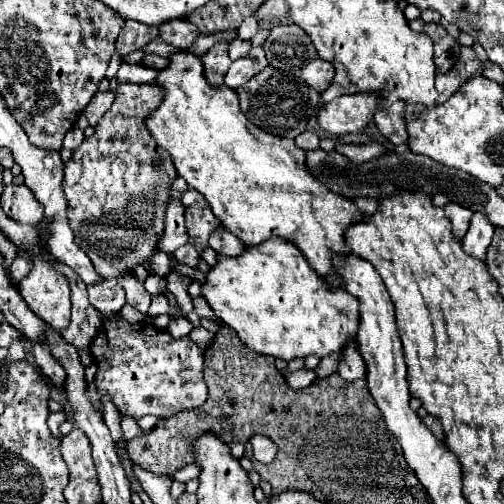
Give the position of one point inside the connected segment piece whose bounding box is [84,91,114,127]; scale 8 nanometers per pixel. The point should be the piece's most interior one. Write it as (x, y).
(101, 102)

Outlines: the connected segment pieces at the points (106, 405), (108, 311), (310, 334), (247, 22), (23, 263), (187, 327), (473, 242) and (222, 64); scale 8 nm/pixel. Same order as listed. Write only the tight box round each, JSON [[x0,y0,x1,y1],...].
[[102,393,122,441],[88,279,124,315],[202,239,360,361],[238,17,260,39],[10,257,30,283],[166,293,192,337],[462,211,494,261],[200,41,230,85]]

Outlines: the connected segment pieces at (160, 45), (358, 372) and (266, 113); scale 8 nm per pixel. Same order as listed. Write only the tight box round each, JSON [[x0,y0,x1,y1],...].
[[142,37,176,57],[338,343,364,381],[236,67,320,139]]

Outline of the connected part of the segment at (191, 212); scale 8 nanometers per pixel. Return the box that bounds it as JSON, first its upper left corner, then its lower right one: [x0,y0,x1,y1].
[180,188,220,255]

